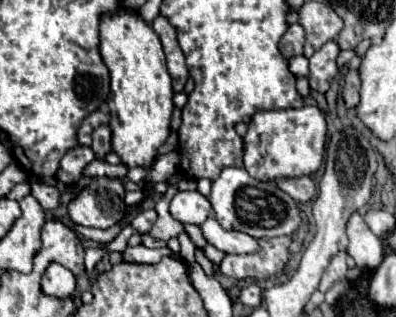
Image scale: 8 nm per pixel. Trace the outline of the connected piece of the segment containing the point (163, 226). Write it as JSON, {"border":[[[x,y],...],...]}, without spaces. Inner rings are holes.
{"border":[[[173,174],[169,180],[167,180],[167,192],[159,198],[159,202],[155,204],[155,210],[157,210],[157,214],[159,214],[159,218],[157,218],[157,222],[153,224],[153,228],[151,228],[151,236],[153,238],[159,238],[159,240],[169,240],[171,236],[177,236],[177,234],[181,234],[183,232],[183,224],[179,222],[179,220],[175,220],[173,216],[171,216],[171,212],[169,212],[169,202],[171,202],[171,198],[177,194],[177,184],[179,184],[179,180],[181,180],[181,174]]]}

